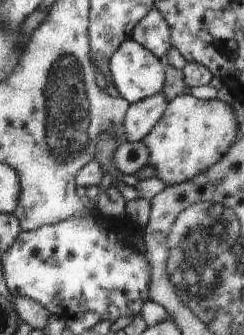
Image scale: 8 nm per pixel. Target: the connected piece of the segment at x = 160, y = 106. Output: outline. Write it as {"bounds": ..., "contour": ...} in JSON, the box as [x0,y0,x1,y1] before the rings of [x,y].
{"bounds":[124,92,168,142],"contour":[[[161,92],[138,101],[138,103],[130,104],[124,120],[126,142],[142,141],[163,117],[167,105],[168,101]]]}

